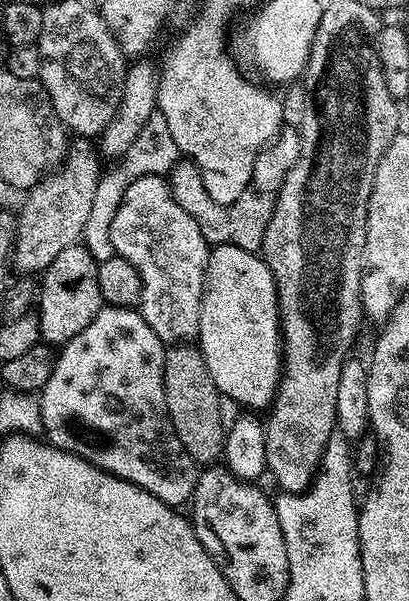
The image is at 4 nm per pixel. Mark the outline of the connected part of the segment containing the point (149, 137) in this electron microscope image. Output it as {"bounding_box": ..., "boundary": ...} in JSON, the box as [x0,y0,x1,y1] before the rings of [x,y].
{"bounding_box":[82,110,180,262],"boundary":[[[154,110],[146,123],[143,124],[137,138],[132,141],[128,151],[121,156],[114,169],[103,170],[101,178],[97,181],[96,194],[92,199],[91,212],[88,215],[87,224],[82,234],[83,246],[87,247],[98,262],[115,256],[114,246],[111,241],[112,219],[116,215],[120,201],[126,192],[128,185],[142,176],[169,174],[171,168],[180,159],[180,152],[176,141],[172,140],[172,133],[169,132],[168,121],[158,110]]]}

